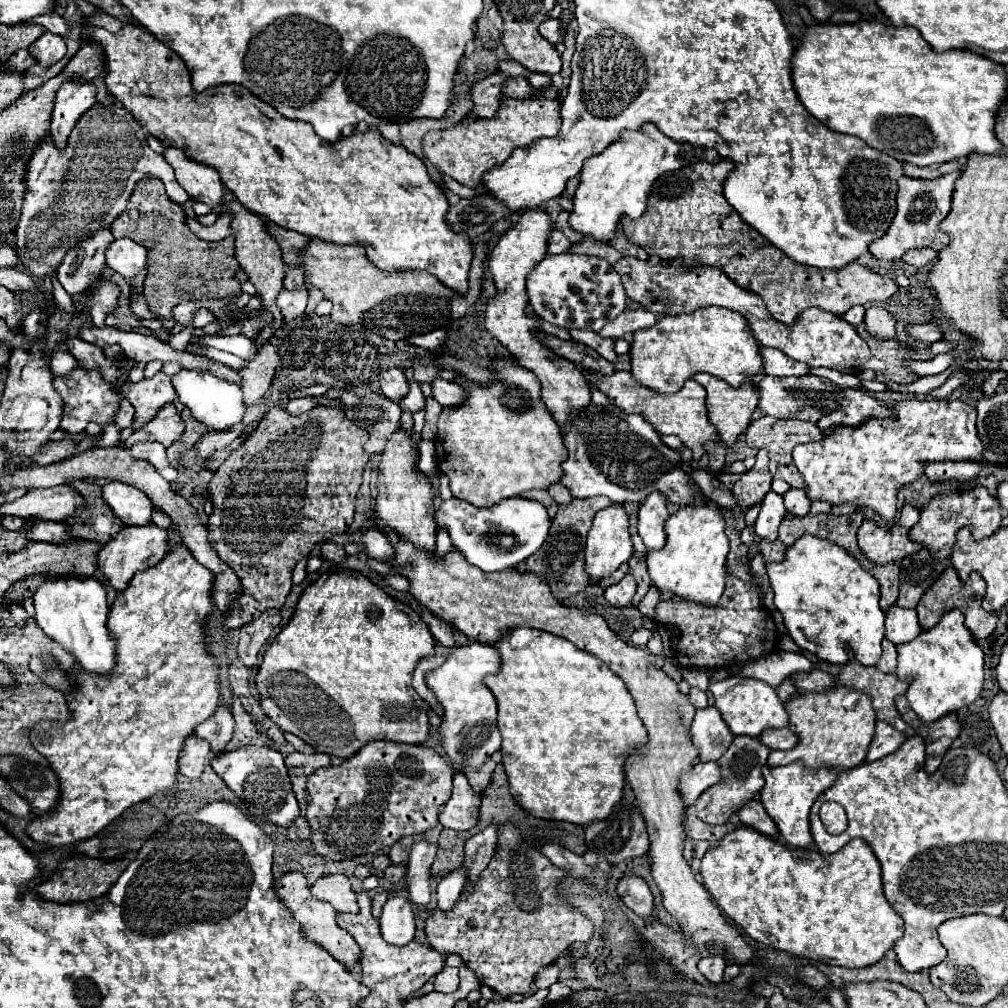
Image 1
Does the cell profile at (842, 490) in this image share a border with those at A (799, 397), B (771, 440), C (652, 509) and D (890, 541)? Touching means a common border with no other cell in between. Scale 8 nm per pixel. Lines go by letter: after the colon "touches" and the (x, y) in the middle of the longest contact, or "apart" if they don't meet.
A: touches (859, 423)
B: touches (794, 462)
C: apart
D: touches (890, 522)

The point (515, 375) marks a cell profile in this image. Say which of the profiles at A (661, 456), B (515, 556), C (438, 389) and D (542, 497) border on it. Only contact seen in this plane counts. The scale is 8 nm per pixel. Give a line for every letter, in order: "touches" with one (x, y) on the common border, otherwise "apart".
A: touches (567, 453)
B: touches (483, 506)
C: touches (465, 394)
D: touches (533, 488)

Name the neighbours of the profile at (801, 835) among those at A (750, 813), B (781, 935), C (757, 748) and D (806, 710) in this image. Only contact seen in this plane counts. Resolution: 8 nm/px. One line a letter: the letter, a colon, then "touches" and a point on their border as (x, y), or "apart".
A: touches (771, 818)
B: touches (792, 846)
C: touches (762, 777)
D: touches (804, 765)

